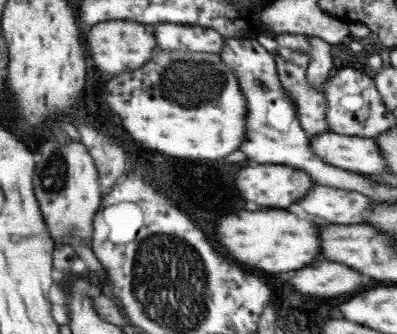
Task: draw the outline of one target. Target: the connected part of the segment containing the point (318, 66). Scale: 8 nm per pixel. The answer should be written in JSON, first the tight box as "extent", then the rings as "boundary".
{"extent":[306,37,332,90],"boundary":[[[307,37],[309,42],[309,63],[306,69],[306,84],[318,90],[318,86],[326,80],[332,68],[330,45],[316,37]]]}

